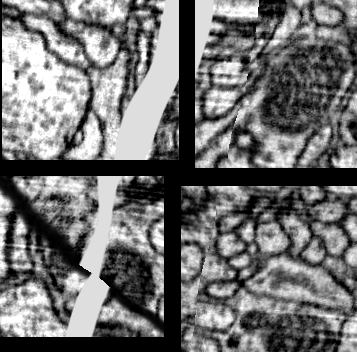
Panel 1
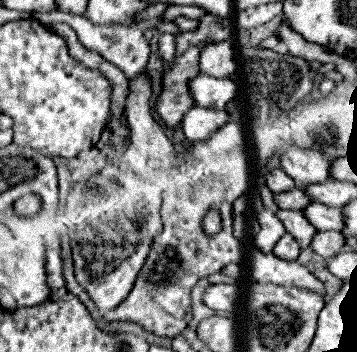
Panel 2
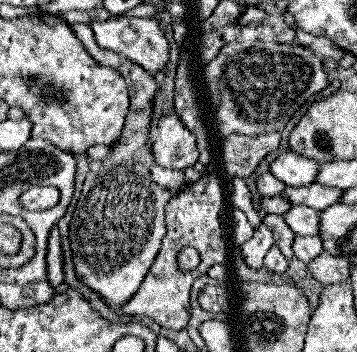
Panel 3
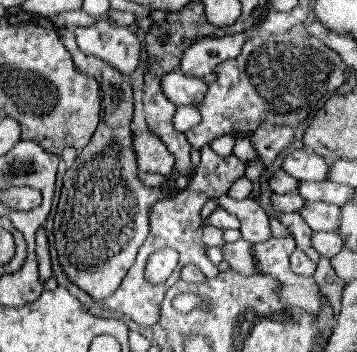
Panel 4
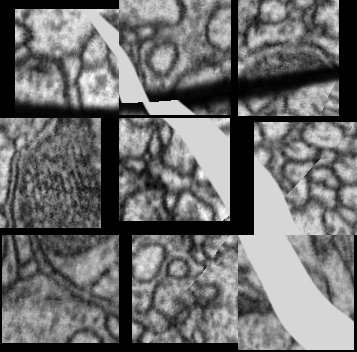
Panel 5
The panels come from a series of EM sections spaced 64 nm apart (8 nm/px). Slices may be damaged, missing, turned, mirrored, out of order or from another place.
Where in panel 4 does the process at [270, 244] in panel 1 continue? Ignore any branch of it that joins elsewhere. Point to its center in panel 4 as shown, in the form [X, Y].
[255, 228]

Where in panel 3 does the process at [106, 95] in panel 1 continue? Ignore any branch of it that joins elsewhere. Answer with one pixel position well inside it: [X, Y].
[174, 147]

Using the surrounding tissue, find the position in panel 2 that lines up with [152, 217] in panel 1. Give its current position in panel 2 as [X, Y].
[198, 204]

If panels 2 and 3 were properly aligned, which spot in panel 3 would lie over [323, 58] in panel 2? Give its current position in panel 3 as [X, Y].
[328, 57]

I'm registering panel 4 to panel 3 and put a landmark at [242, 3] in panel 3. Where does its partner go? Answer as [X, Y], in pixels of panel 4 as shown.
[265, 1]

